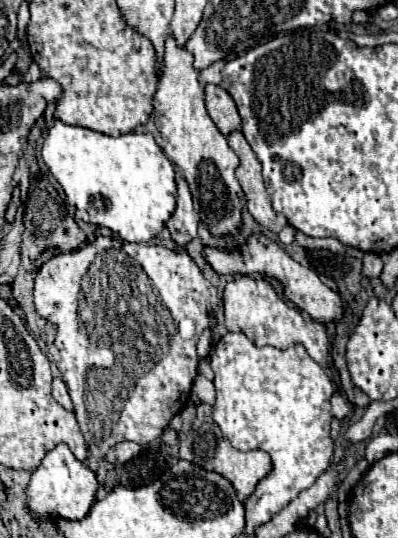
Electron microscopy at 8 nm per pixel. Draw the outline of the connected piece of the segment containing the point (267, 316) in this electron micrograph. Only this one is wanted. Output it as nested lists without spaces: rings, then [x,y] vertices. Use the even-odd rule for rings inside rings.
[[[238,276],[230,280],[224,288],[224,320],[230,332],[246,334],[254,346],[274,346],[286,350],[294,344],[302,344],[310,358],[318,362],[322,368],[328,368],[328,348],[330,340],[324,324],[316,324],[316,320],[304,320],[302,314],[288,306],[272,288],[266,278],[254,276]]]

